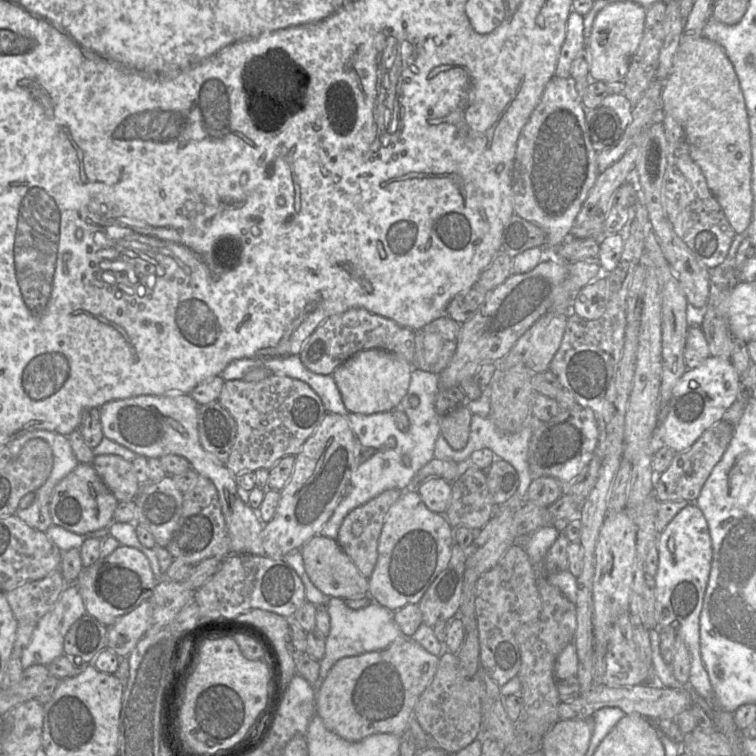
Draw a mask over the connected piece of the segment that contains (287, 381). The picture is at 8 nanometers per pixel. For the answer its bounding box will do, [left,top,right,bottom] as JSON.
[218,374,327,475]

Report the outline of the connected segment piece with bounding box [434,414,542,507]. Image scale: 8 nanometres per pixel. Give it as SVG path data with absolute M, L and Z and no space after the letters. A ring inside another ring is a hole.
M472 414L470 423L470 434L466 446L460 450L454 450L448 444L446 439L440 434L435 442L434 458L441 460L452 460L460 465L470 465L469 460L473 452L483 448L490 449L497 459L502 459L510 463L517 471L519 476L519 486L516 493L503 505L509 507L519 507L524 501L528 491L528 488L533 480L528 464L528 450L531 437L534 430L537 428L539 421L532 415L527 423L517 432L511 434L505 434L501 432L490 417L481 417L478 414Z

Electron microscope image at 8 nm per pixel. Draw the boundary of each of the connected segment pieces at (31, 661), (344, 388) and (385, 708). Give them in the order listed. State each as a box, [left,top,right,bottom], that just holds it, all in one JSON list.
[[20,584,86,669],[331,349,412,414],[316,636,439,741]]

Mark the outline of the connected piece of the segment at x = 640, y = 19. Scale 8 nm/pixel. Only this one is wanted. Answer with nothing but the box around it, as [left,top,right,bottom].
[587,1,646,81]

